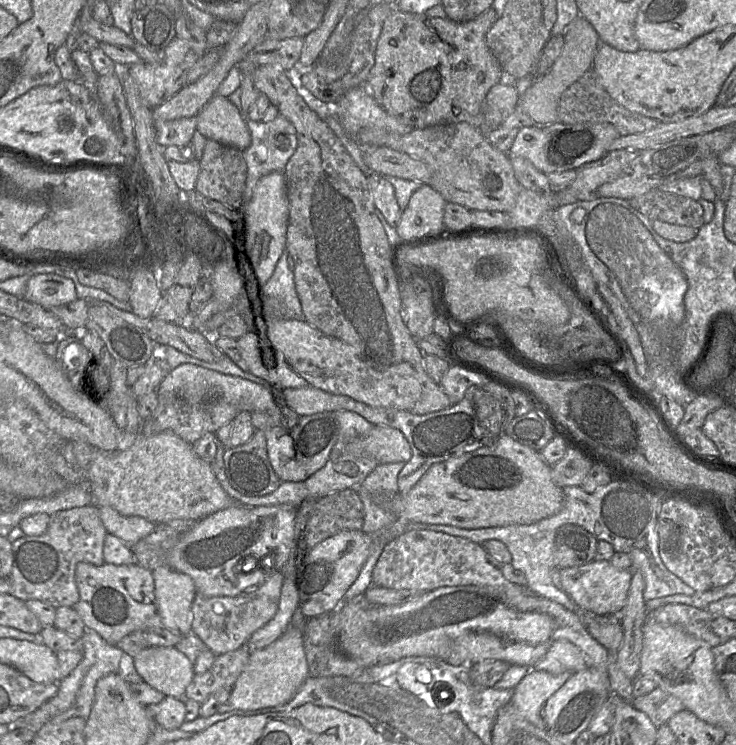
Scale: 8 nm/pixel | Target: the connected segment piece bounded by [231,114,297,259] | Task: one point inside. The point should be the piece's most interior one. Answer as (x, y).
(263, 156)

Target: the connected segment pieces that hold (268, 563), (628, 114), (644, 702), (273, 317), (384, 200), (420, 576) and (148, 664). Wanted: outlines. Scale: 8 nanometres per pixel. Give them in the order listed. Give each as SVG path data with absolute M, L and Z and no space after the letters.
M234 504L197 520L169 555L168 566L189 575L203 596L237 596L257 588L275 570L278 555L296 553L294 531L297 507Z
M591 68L561 95L557 108L558 121L568 124L610 123L620 136L642 133L655 128L661 122L632 112L617 103L602 86L598 75Z
M659 687L647 695L633 698L630 703L635 709L645 713L656 728L685 709L680 699Z
M285 248L270 279L257 296L250 300L250 308L244 313L248 332L256 331L265 337L266 322L303 319L294 273L288 259L289 253Z
M371 173L367 177L375 206L382 212L387 222L396 228L400 223L402 211L398 205L393 185L383 175Z
M410 530L389 542L372 575L373 586L391 589L433 591L445 586L476 585L495 589L501 599L530 596L526 586L509 582L487 559L487 550L463 537L432 530Z
M148 646L133 659L135 668L145 683L165 696L184 699L186 688L194 676L194 666L175 646Z

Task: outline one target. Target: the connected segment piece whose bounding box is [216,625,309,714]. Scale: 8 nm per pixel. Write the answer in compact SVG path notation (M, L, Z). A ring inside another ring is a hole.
M289 625L287 630L269 646L250 652L248 664L232 687L228 700L216 713L232 710L257 710L274 707L289 702L309 677L303 633L297 627Z

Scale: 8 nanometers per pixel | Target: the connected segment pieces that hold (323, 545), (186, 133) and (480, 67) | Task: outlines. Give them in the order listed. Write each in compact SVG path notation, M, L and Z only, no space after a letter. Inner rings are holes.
M342 531L327 538L303 555L297 551L297 588L299 593L299 609L307 618L329 614L344 602L344 596L349 587L358 578L364 566L372 544L372 537L363 531Z
M197 116L177 120L155 120L157 142L162 147L182 146L192 141L197 130Z
M492 7L467 22L395 11L385 20L377 43L375 63L366 82L370 93L387 113L413 128L467 122L480 130L485 97L494 85L500 83L503 73L485 40L486 33L498 18Z

